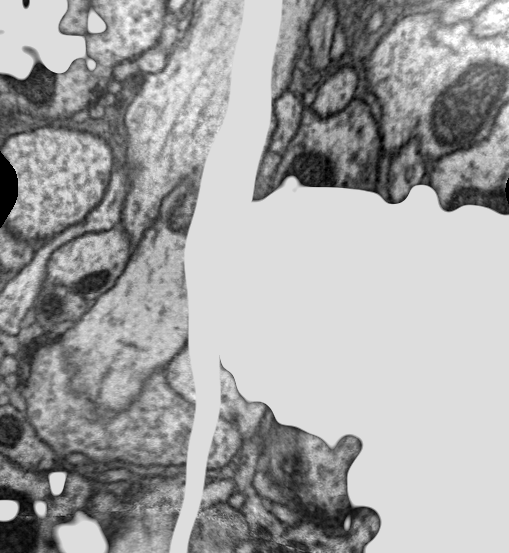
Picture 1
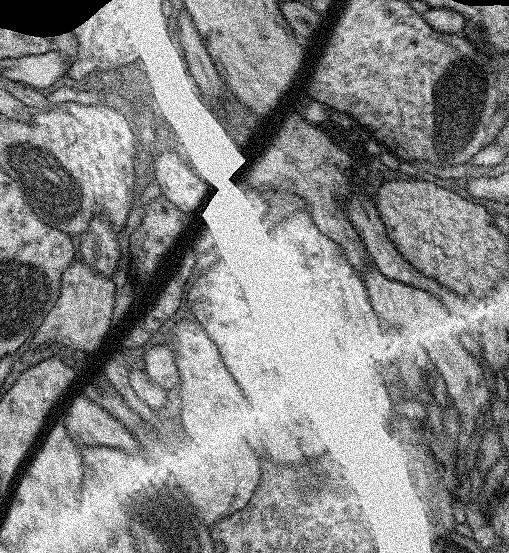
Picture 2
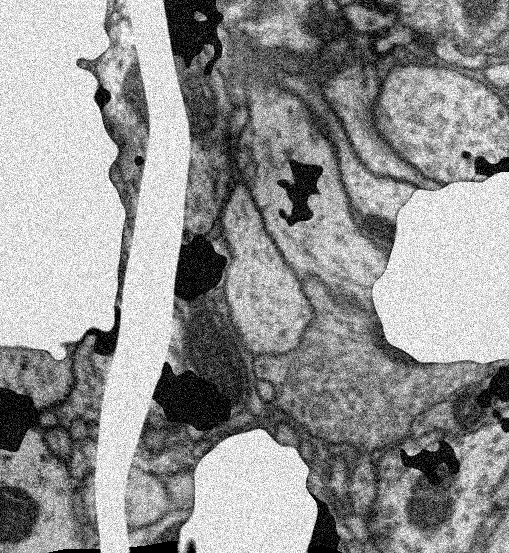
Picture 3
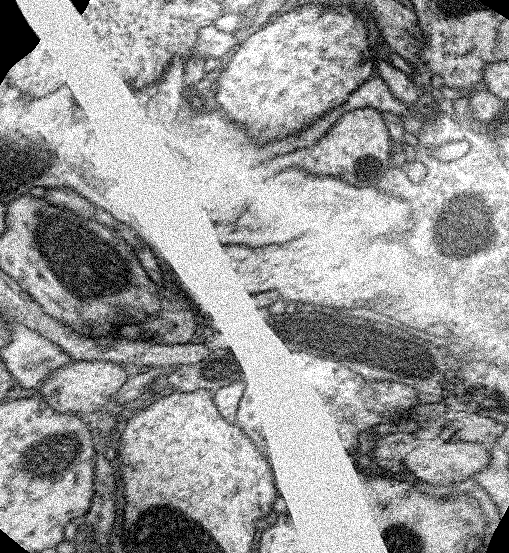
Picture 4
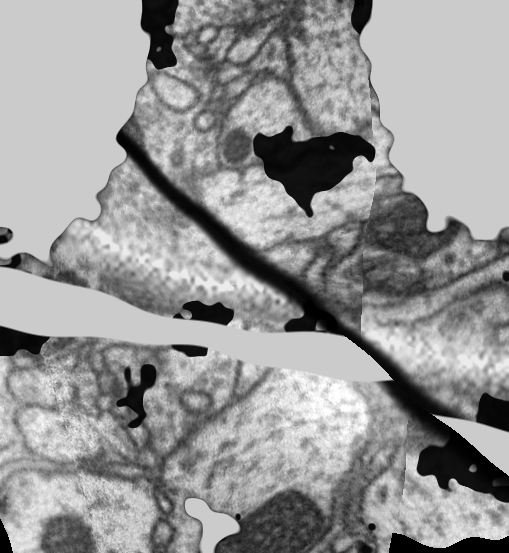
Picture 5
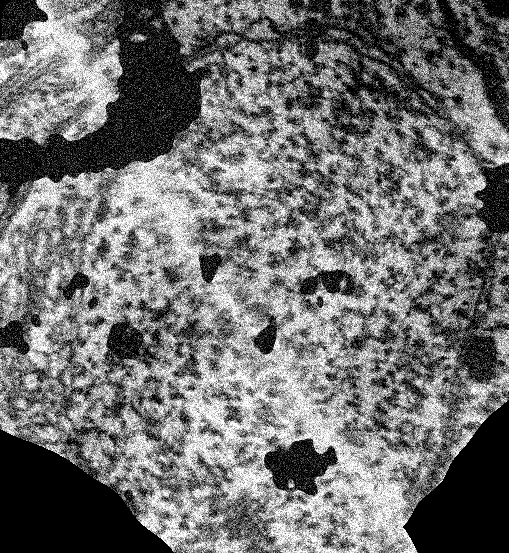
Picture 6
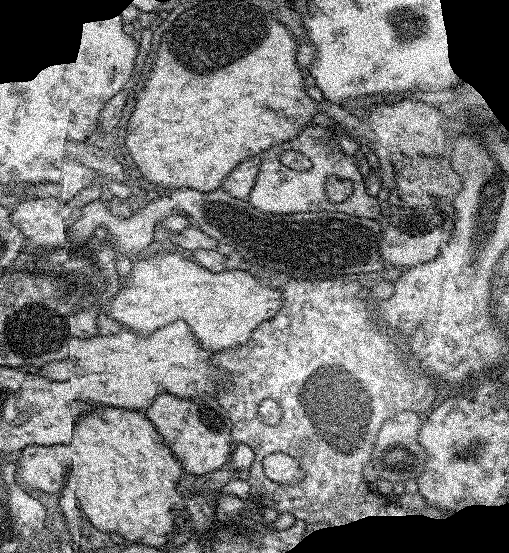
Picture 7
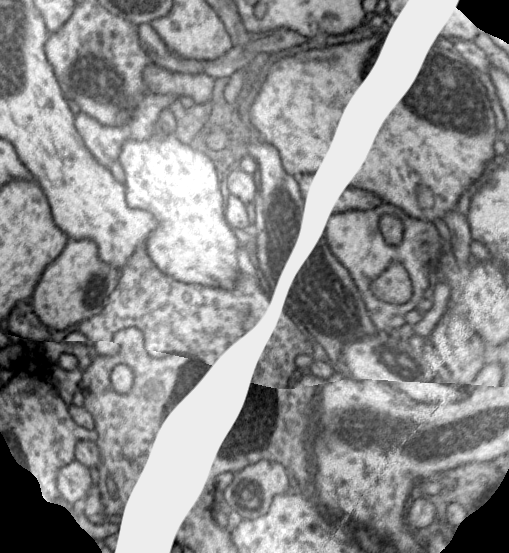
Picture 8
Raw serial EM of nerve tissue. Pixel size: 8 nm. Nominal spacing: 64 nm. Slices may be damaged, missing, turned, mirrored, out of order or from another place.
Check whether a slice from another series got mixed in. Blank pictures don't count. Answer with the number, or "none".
6

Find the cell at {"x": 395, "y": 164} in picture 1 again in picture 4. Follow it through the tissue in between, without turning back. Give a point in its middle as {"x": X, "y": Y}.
{"x": 33, "y": 361}

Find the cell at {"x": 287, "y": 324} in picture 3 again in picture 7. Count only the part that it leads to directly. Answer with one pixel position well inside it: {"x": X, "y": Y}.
{"x": 222, "y": 308}

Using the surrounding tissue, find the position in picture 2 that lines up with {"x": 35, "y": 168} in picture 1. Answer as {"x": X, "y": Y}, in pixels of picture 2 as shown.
{"x": 469, "y": 234}

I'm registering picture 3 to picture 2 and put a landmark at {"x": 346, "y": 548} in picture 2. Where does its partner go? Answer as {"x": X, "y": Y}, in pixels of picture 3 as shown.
{"x": 411, "y": 410}

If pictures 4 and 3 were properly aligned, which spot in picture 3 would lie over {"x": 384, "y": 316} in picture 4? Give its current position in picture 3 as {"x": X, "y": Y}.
{"x": 248, "y": 350}

